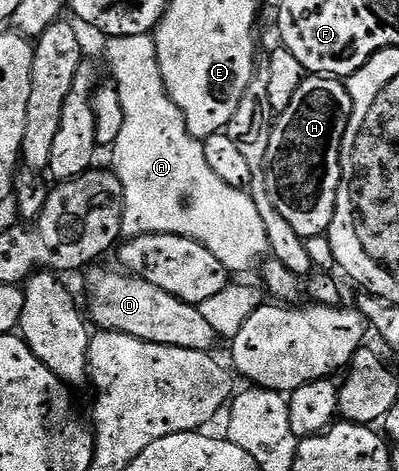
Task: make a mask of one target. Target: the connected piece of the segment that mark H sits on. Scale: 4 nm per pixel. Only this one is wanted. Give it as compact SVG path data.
M308 75L302 85L298 85L298 93L294 93L294 101L290 101L290 105L286 105L284 111L279 112L275 116L272 132L270 133L270 149L268 150L268 160L264 163L262 172L264 177L264 187L268 191L270 201L274 201L274 209L279 218L284 218L284 223L296 235L301 235L301 240L308 240L316 236L323 236L328 230L328 226L334 221L334 209L336 208L336 198L338 197L338 185L342 178L342 153L340 150L345 150L346 139L344 143L344 134L348 131L348 118L352 115L352 102L354 96L347 86L341 80L327 75Z

